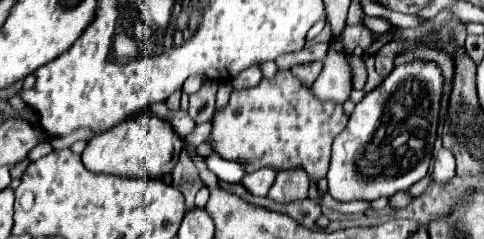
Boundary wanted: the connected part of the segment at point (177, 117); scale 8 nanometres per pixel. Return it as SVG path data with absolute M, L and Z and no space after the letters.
M156 103L150 107L156 115L160 115L164 121L168 121L172 125L172 129L176 129L176 133L180 133L182 137L186 137L192 129L194 129L194 121L188 117L186 111L178 109L178 111L172 111L166 107L166 103Z

